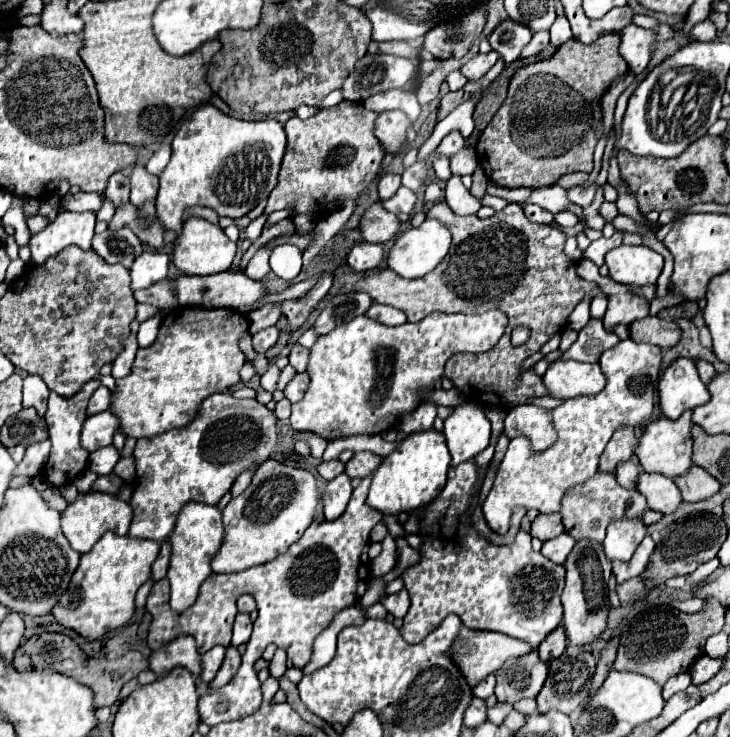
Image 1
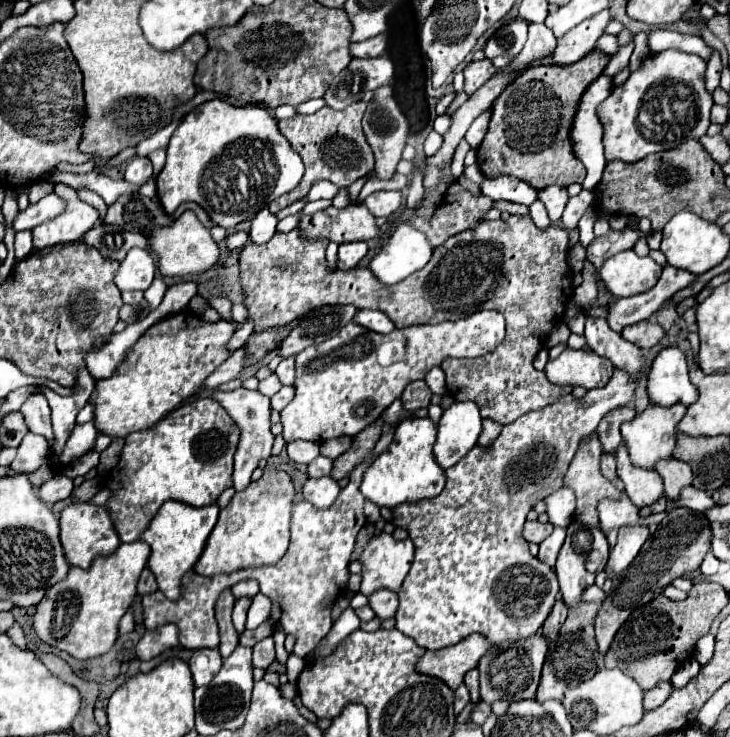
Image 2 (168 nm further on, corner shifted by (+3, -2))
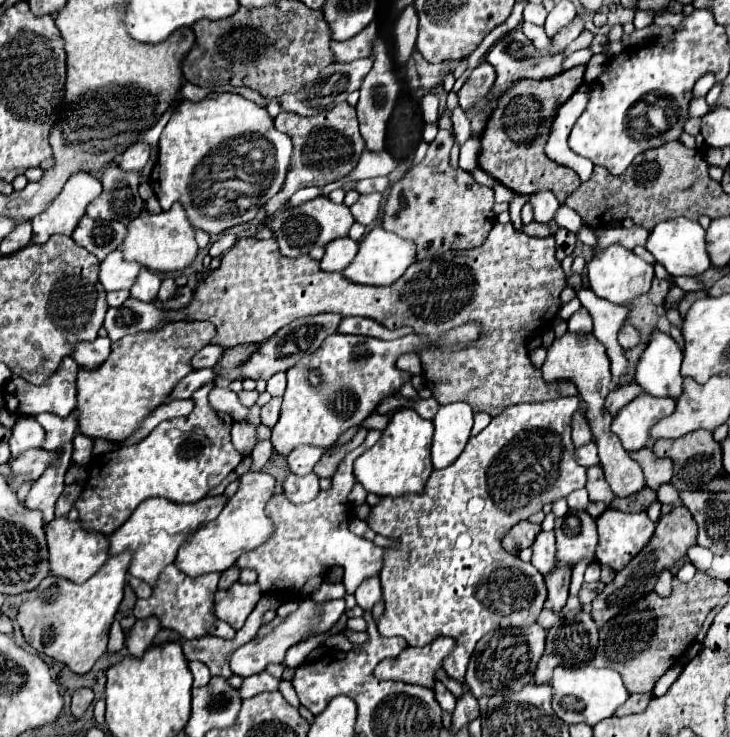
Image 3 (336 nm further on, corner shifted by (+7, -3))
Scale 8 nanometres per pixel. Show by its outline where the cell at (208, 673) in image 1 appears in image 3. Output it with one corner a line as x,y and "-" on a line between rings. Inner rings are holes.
190,662
190,672
194,676
194,688
200,688
200,686
206,686
210,682
210,670
204,662

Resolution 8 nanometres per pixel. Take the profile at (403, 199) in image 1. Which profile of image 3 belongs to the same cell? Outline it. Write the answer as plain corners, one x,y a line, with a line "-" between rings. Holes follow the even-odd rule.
378,192
360,196
358,202
354,202
354,204
350,206
350,212
352,212
354,220
360,222
360,224
364,224
364,226
368,226
368,224
378,216
380,200
382,200
382,194
378,194

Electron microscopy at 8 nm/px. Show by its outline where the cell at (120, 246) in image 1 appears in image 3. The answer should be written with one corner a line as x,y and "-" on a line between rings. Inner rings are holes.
82,216
72,238
78,246
92,252
98,260
104,260
112,250
122,244
124,224
116,220
92,220

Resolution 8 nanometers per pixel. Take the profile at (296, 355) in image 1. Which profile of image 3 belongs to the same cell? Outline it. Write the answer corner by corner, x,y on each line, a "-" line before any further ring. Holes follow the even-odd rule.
284,372
274,374
268,380
268,388
266,390
268,390
270,396
284,396
284,390
286,390
286,374

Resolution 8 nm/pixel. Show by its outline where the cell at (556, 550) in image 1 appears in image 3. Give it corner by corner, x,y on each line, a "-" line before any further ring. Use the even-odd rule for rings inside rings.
553,531
544,532
537,536
532,545
532,564
546,575
556,563
556,539

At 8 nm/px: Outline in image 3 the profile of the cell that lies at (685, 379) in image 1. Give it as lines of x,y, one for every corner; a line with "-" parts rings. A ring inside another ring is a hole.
660,330
650,334
648,346
636,366
636,382
652,396
678,398
682,388
682,350
670,334

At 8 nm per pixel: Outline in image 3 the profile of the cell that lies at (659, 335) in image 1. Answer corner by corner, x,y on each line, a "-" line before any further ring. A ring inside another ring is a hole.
630,324
622,326
622,330
618,332
618,342
622,348
632,348
638,344
638,340
640,340
640,334

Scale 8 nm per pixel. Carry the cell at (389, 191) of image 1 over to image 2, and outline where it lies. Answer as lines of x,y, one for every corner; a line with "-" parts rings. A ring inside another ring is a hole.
382,87
374,93
374,99
368,103
368,109
364,113
362,127
364,127
364,135
370,143
370,147
374,151
374,157
376,157
376,167
374,167
376,179
388,181
396,173
396,165
402,159
402,149
410,135
410,123
408,123
406,115
400,111
390,87

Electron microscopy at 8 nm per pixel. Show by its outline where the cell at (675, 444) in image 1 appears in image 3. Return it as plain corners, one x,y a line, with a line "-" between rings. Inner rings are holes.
646,392
636,396
630,404
618,410
612,418
612,432
620,438
622,446
632,452
638,448
646,448
652,444
650,440
650,426
658,420
670,416
676,408
674,398
656,398

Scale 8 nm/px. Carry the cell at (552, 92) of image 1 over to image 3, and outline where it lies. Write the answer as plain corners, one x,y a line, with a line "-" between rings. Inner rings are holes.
574,66
548,80
518,82
508,92
508,96
502,98
498,112
494,112
492,120
488,122
488,128
482,136
482,152
478,158
480,168
516,194
530,196
540,190
550,190
554,192
558,202
564,204
564,200
580,186
582,180
574,170
554,164
544,154
544,144
546,136
550,134
550,124
556,116
556,110
578,90
584,70
586,66

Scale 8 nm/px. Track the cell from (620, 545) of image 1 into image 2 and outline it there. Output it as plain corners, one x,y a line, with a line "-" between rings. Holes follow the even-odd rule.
622,495
622,499
618,499
618,501
604,499
604,503
598,505
598,513
600,513
600,529
604,535
612,529
620,529
626,525
646,525
648,527
666,517
666,513
640,517
638,507
634,507
634,503
630,503
630,499
626,495

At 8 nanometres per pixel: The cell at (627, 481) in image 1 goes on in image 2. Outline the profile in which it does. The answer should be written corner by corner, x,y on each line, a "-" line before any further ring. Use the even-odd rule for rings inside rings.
602,455
602,475
608,481
618,479
618,475
616,475
616,457
614,455

